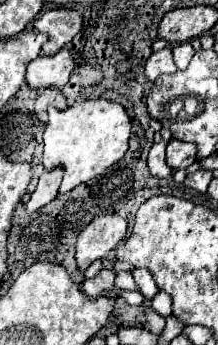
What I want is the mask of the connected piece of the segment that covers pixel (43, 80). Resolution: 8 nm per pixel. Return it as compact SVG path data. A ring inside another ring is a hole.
M61 49L55 55L41 55L27 67L27 83L29 87L63 87L69 81L69 75L75 67L75 61L69 49Z

